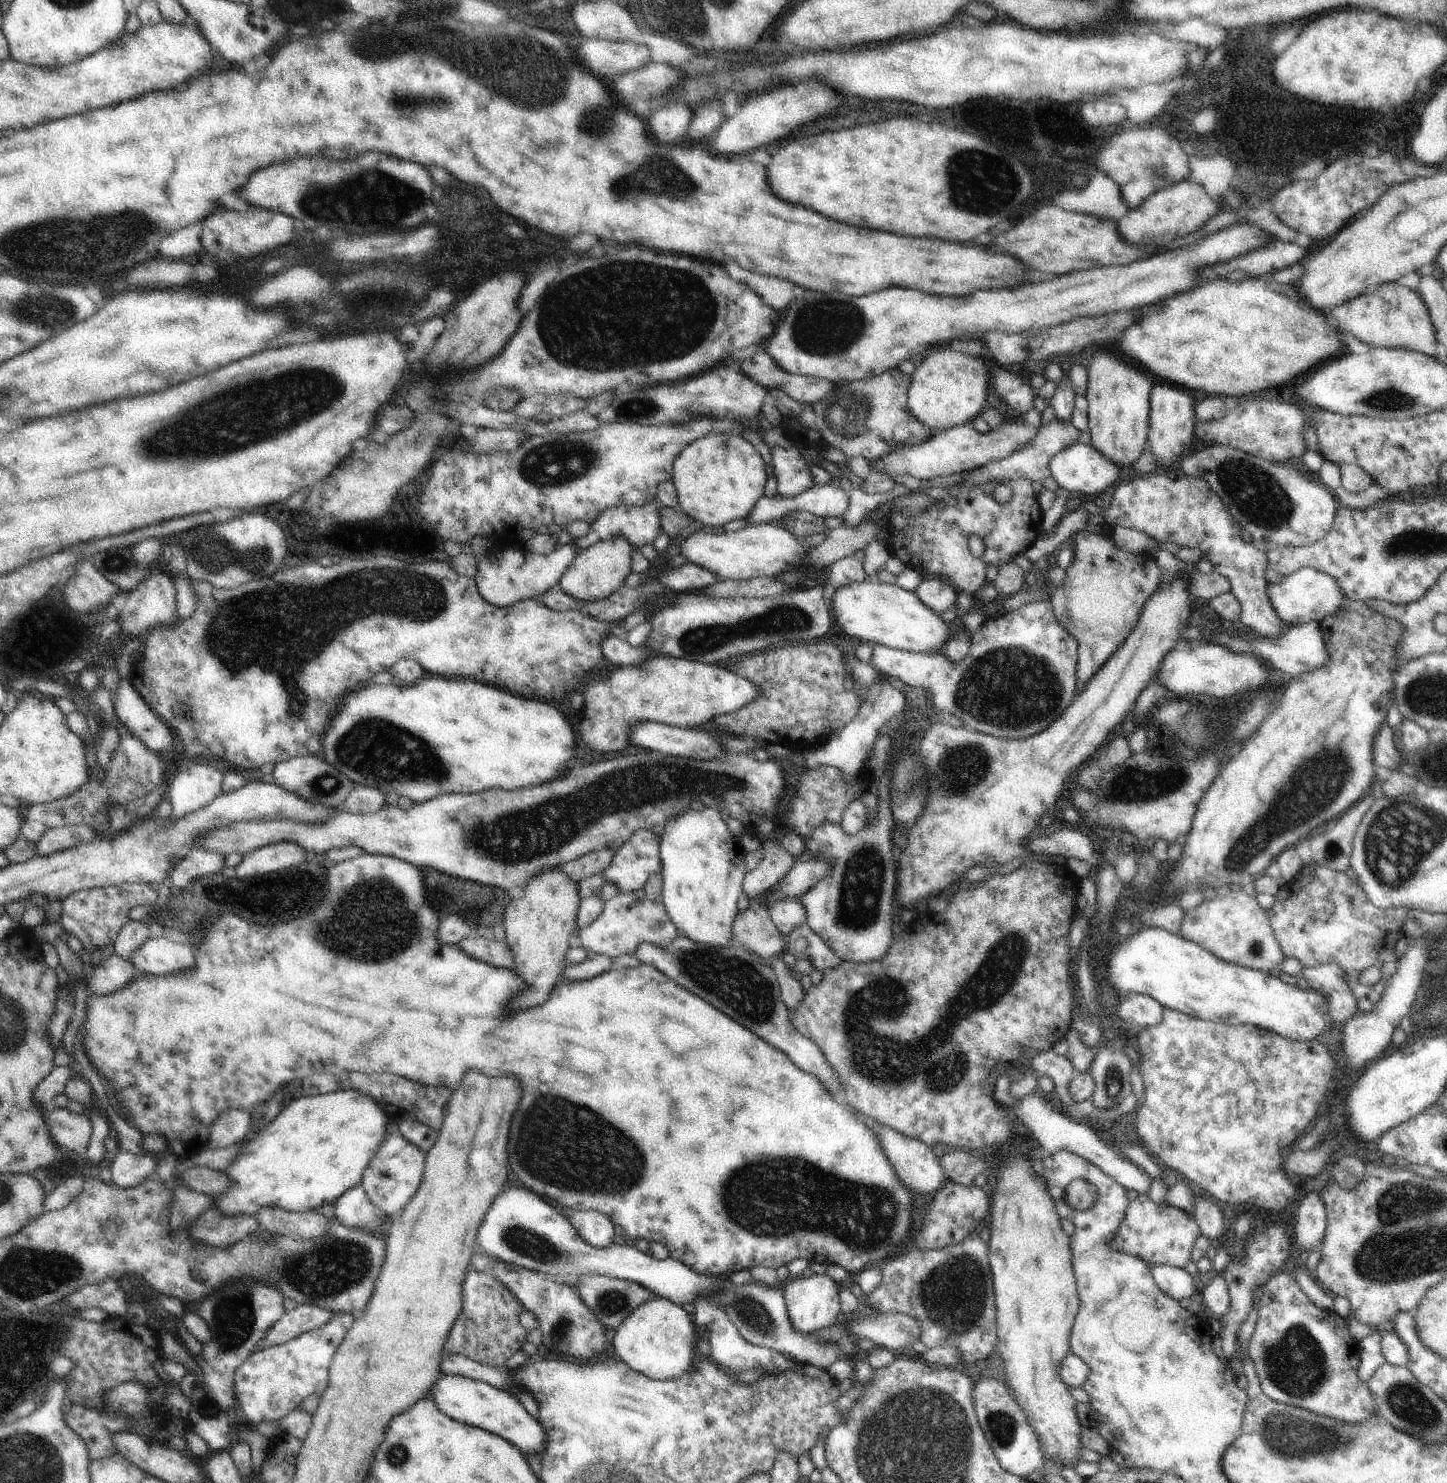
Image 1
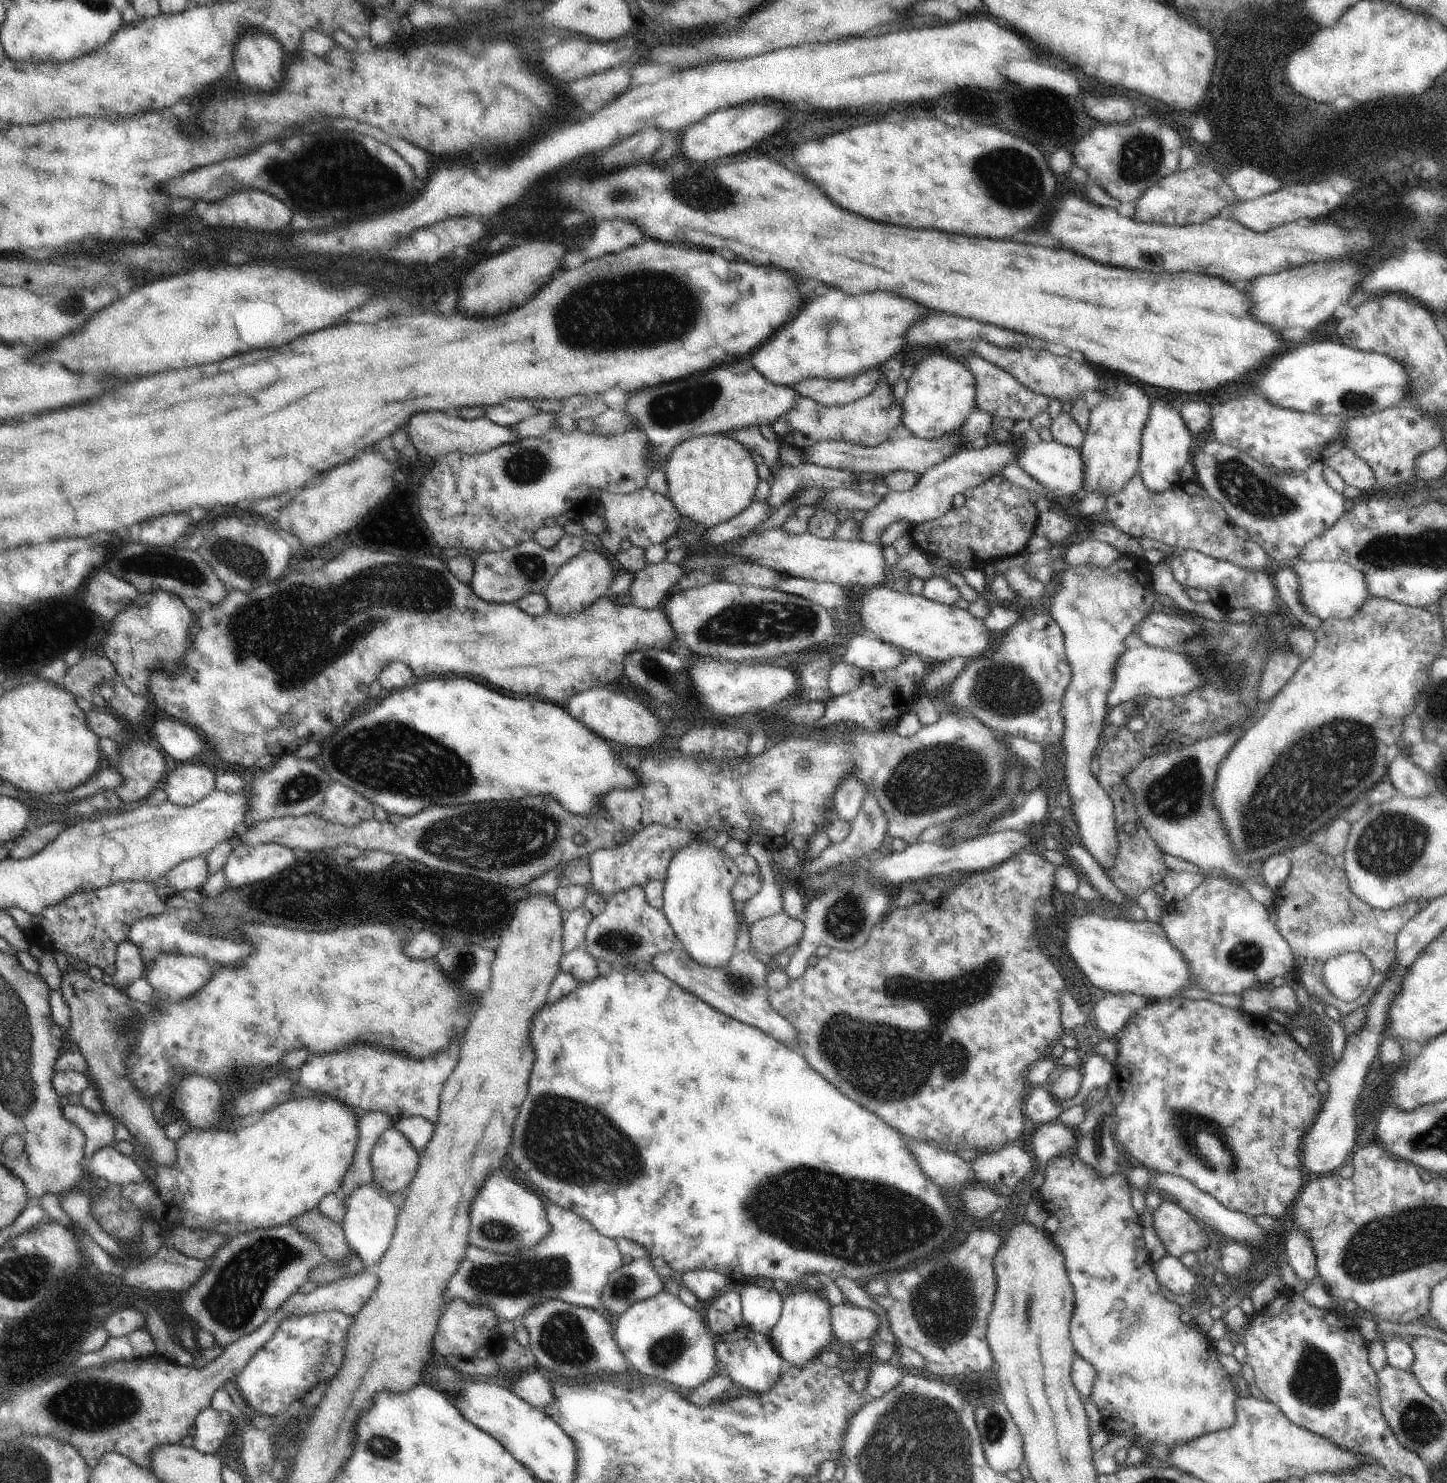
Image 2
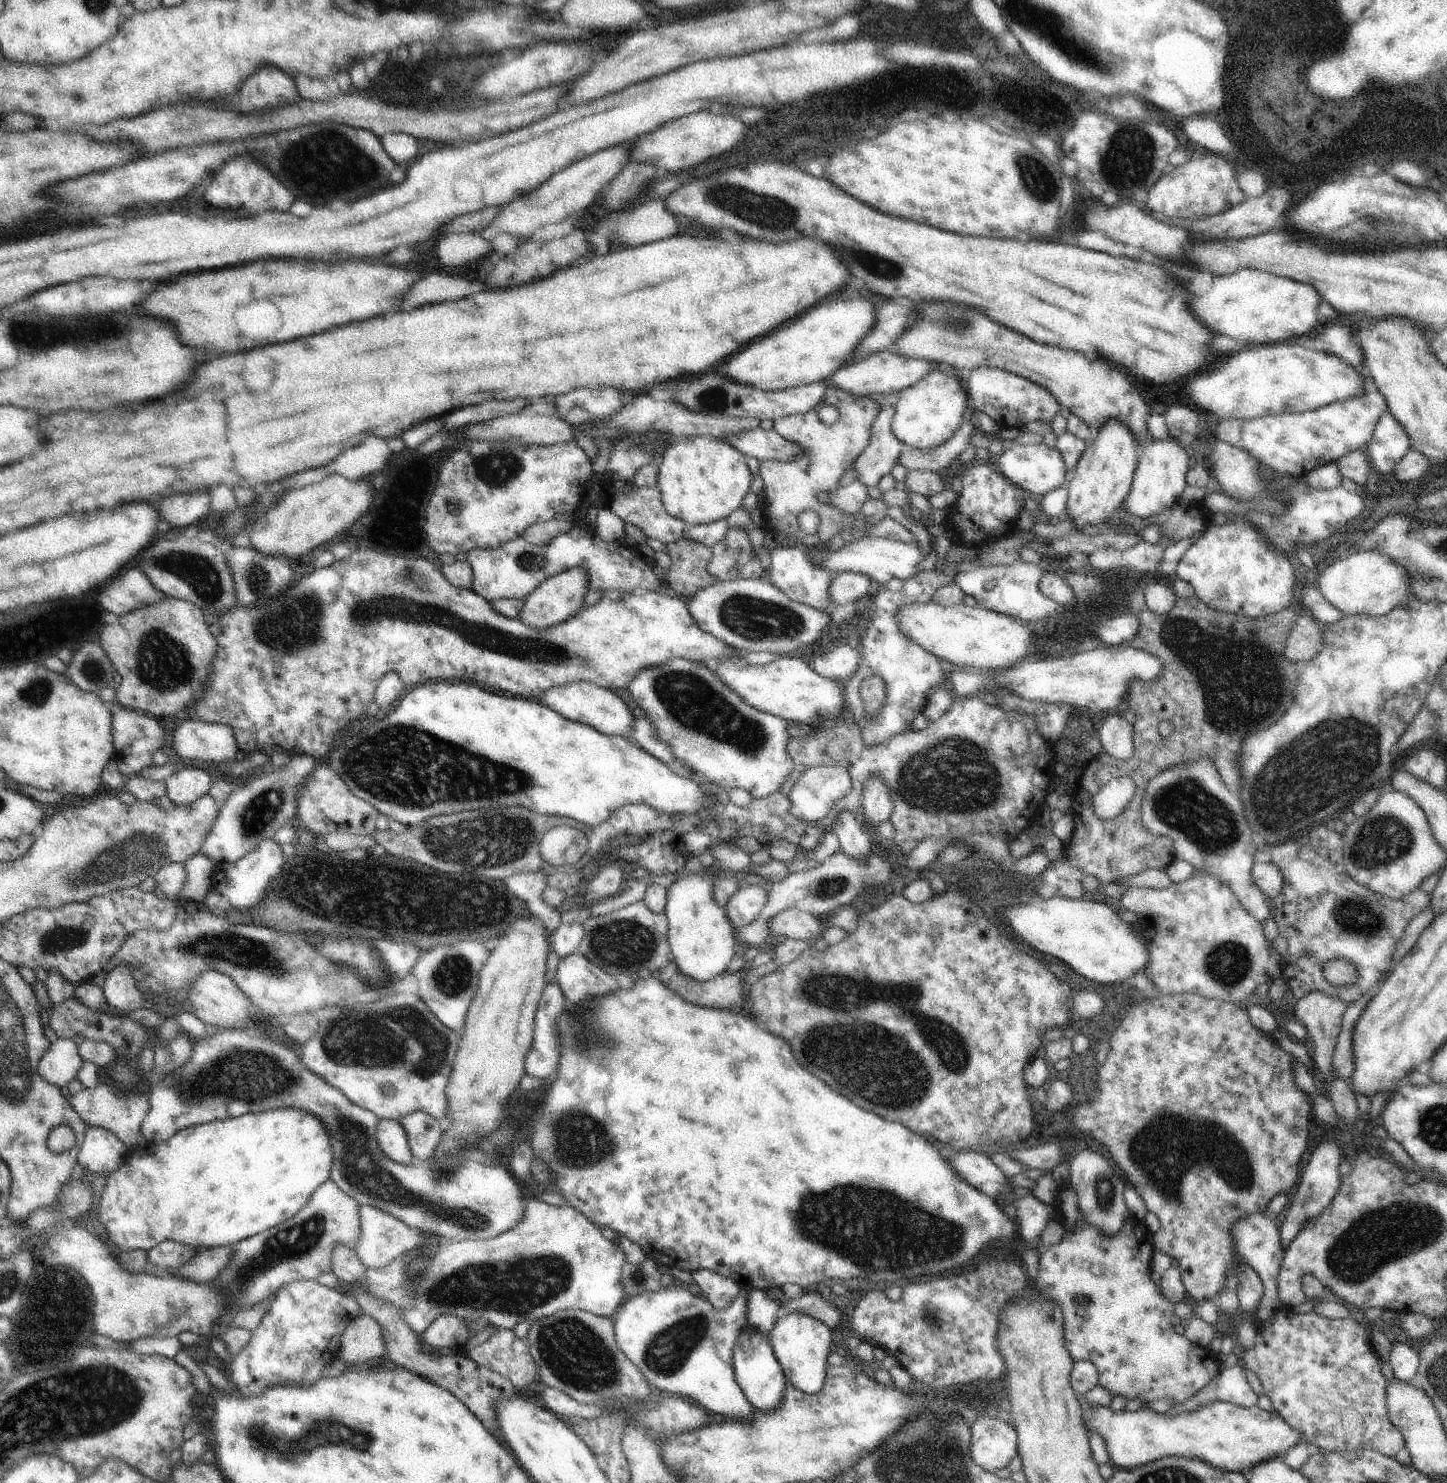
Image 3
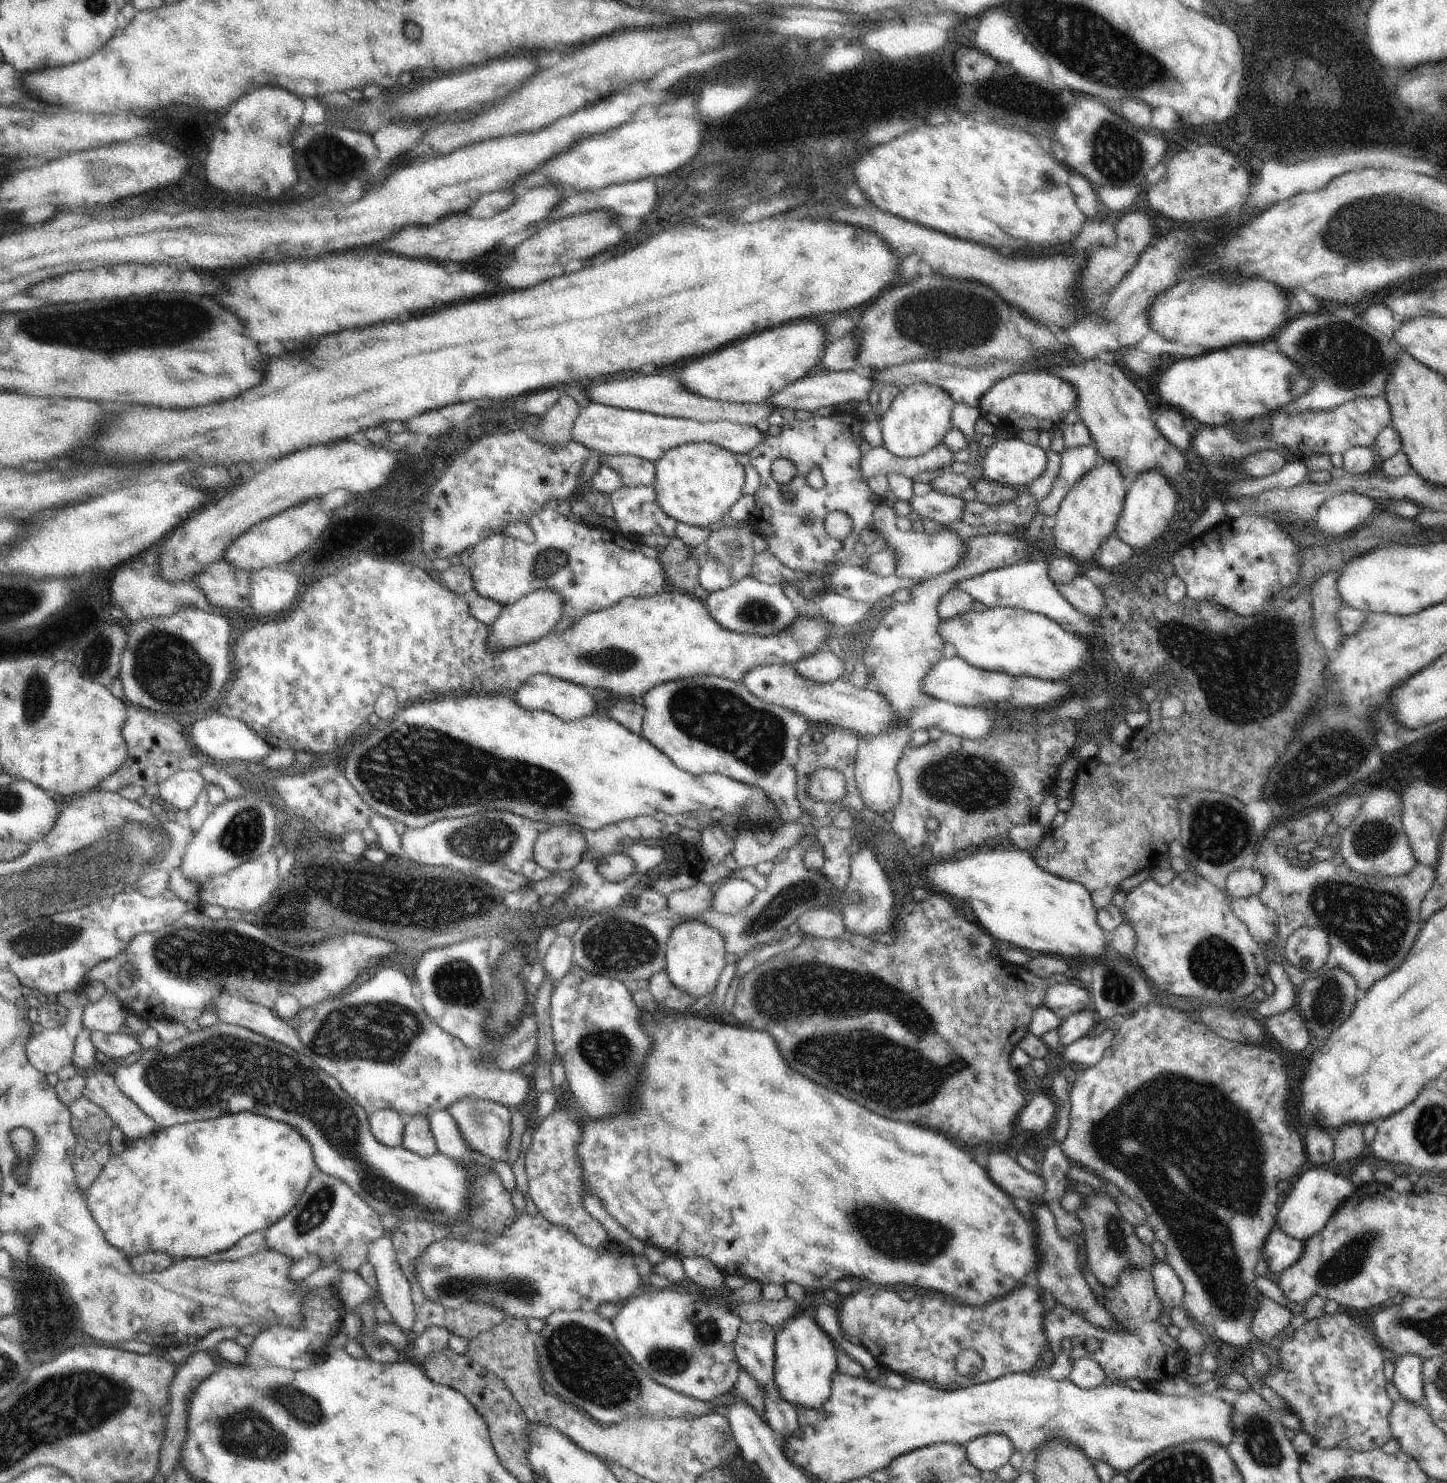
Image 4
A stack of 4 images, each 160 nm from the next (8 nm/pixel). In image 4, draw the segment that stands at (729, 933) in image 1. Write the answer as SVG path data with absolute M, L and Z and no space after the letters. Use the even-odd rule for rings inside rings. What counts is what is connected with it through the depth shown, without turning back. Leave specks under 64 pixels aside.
M686 919L678 923L668 937L665 969L674 985L698 999L716 988L720 973L727 965L724 956L725 940L721 932L700 919Z

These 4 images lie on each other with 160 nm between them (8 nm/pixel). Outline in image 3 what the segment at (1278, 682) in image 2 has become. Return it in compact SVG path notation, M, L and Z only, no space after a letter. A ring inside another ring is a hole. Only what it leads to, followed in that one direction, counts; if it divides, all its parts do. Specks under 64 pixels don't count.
M1301 612L1288 633L1283 650L1285 658L1289 661L1297 661L1302 664L1310 662L1310 660L1322 650L1321 634L1323 633L1323 630L1323 624L1314 620L1309 613Z

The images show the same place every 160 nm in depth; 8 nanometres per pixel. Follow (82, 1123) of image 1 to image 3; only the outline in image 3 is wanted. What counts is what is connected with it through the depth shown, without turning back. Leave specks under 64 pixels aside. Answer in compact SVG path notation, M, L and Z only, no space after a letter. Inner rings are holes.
M99 1083L93 1089L83 1088L69 1099L69 1103L88 1127L100 1127L115 1134L116 1138L119 1138L130 1152L139 1152L147 1146L148 1142L141 1133L141 1124L151 1106L140 1092L122 1093L116 1085Z

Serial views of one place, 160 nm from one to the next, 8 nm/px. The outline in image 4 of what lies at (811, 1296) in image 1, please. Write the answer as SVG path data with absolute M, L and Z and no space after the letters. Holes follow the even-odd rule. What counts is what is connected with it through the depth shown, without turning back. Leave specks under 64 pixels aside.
M803 1314L790 1319L783 1329L775 1333L775 1381L781 1397L796 1407L804 1405L812 1409L823 1405L831 1395L831 1378L837 1370L836 1352L831 1336L814 1317Z

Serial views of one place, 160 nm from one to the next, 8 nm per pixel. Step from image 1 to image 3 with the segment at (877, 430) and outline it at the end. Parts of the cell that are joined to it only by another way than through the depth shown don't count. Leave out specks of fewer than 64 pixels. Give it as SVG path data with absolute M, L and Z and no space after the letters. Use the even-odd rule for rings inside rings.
M836 389L835 391L826 392L817 406L810 409L808 412L788 415L773 421L773 429L780 434L780 436L799 444L799 447L805 450L805 454L800 459L790 463L782 463L780 461L763 461L760 463L759 474L765 482L763 493L766 495L764 506L760 510L765 514L764 526L767 532L772 532L774 535L784 533L791 542L789 548L795 547L796 545L805 545L804 542L802 543L801 541L803 536L800 536L800 534L802 531L797 523L798 516L800 516L804 510L814 510L814 512L818 514L818 518L820 518L818 534L822 542L838 539L840 531L843 528L850 527L851 530L853 530L856 524L860 524L861 520L858 517L840 512L835 506L825 505L819 502L818 494L820 494L820 492L833 493L839 488L837 484L840 478L846 474L846 470L850 470L850 466L854 464L854 461L869 445L871 428L882 409L883 407L877 403L877 400L873 400L870 397L857 397L852 393ZM826 404L837 406L840 412L840 418L833 425L824 424L824 422L821 422L820 418L818 418L818 410L822 406L826 406Z

